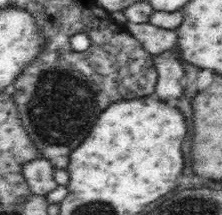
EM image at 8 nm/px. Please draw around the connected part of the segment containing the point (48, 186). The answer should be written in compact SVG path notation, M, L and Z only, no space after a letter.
M35 157L26 161L20 172L25 178L26 184L31 192L39 195L47 195L57 187L53 176L54 167L44 157Z

